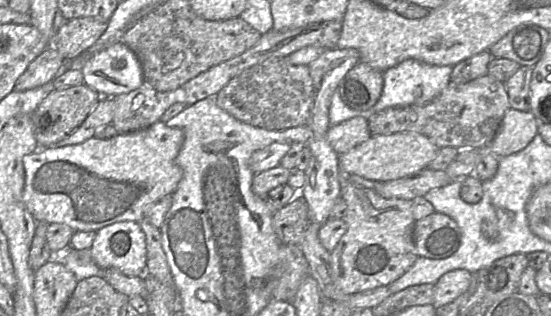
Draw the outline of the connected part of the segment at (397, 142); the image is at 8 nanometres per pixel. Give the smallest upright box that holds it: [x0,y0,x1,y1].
[339,132,438,182]

